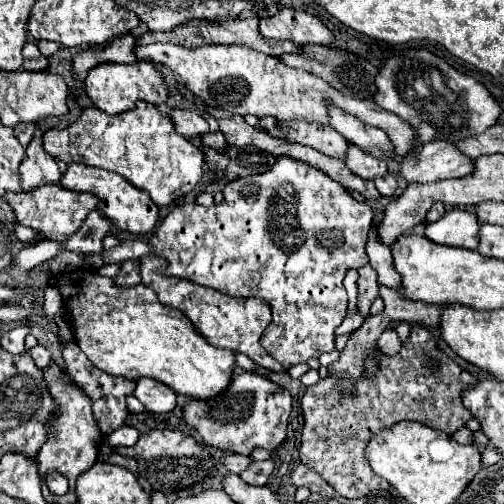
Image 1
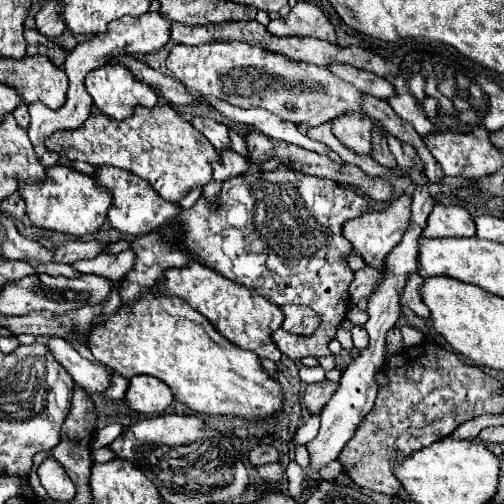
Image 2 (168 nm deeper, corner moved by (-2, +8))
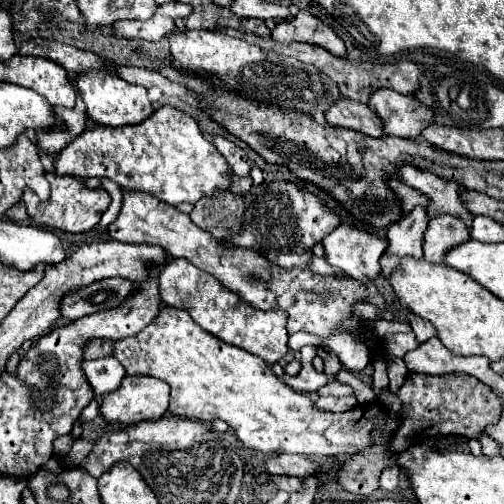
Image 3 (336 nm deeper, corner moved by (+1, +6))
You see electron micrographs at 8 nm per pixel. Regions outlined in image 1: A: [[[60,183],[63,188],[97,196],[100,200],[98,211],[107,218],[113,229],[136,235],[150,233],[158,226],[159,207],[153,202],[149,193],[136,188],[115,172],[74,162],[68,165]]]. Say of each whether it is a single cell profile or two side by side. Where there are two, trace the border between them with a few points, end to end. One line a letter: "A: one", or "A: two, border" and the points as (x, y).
A: one

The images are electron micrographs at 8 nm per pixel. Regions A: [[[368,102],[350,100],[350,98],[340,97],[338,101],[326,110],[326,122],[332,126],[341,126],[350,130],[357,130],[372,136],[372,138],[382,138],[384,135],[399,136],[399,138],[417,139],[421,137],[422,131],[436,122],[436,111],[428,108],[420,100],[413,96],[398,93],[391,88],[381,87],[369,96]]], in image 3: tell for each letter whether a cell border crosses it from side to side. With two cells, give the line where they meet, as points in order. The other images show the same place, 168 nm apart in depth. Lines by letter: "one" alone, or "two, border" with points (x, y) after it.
A: two, border (366, 102), (380, 118), (385, 134)

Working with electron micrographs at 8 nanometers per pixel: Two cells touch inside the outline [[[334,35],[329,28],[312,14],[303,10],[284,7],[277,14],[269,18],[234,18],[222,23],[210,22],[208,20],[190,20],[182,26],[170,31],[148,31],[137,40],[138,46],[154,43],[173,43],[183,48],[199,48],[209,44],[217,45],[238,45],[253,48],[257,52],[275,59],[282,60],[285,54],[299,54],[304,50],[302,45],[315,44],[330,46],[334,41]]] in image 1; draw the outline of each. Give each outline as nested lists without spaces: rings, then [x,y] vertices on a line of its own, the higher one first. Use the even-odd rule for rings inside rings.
[[[284,7],[274,16],[259,19],[258,30],[264,38],[321,46],[330,46],[334,41],[331,30],[319,18],[303,10]]]
[[[237,17],[232,20],[226,20],[222,23],[210,22],[208,20],[190,20],[190,22],[182,24],[182,26],[178,26],[178,28],[175,28],[174,30],[148,31],[138,38],[137,45],[144,46],[161,42],[173,43],[176,44],[176,46],[190,49],[199,48],[209,44],[238,45],[253,48],[253,50],[263,53],[263,55],[272,56],[278,60],[282,60],[282,57],[285,54],[299,54],[304,51],[302,45],[294,44],[293,42],[264,38],[259,33],[259,23],[259,17],[246,18],[244,20],[240,20]]]

